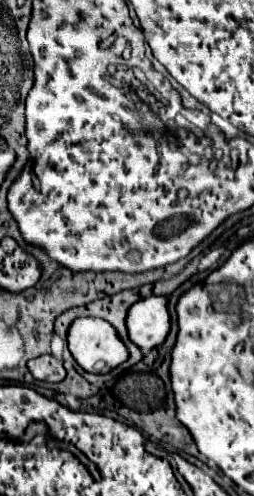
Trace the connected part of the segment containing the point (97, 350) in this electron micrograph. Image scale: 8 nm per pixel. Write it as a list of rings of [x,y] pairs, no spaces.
[[[76,318],[68,330],[74,360],[94,374],[106,374],[128,360],[128,350],[116,328],[102,318]]]

